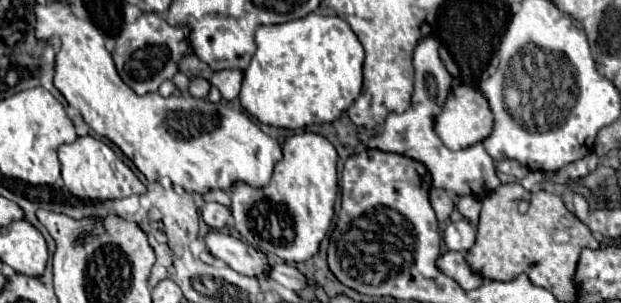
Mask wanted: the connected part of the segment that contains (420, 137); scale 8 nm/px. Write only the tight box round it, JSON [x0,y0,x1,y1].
[369,38,501,198]

